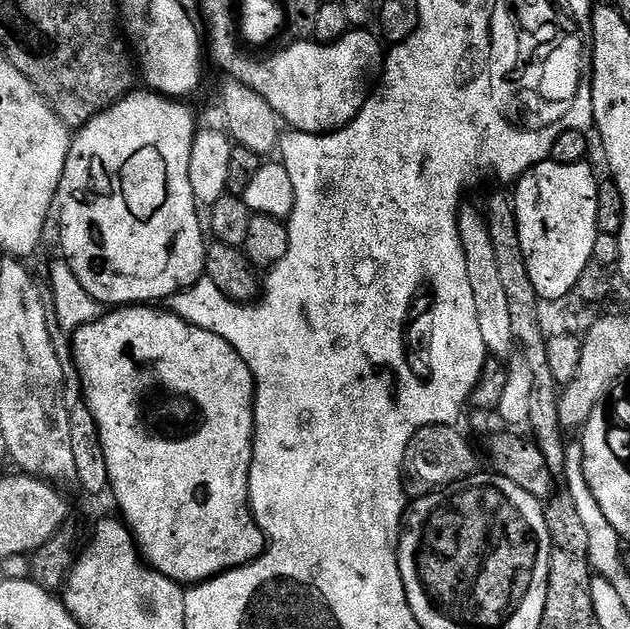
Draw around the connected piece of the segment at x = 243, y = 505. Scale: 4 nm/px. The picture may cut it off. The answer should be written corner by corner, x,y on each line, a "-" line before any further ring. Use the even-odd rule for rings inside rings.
121,305
110,313
83,325
72,332
73,355
77,362
77,371
81,376
81,390
84,406
95,417
99,437
103,445
103,457
107,461
111,495
117,498
120,518
133,533
137,549
149,566
165,577
182,585
196,585
222,575
224,571
233,571
253,563
265,552
265,534
253,516
249,507
249,470
253,460
253,400
255,384
251,369
239,357
239,353
223,337
211,333
202,327
196,327
183,317
174,315
172,310
160,311
157,305

